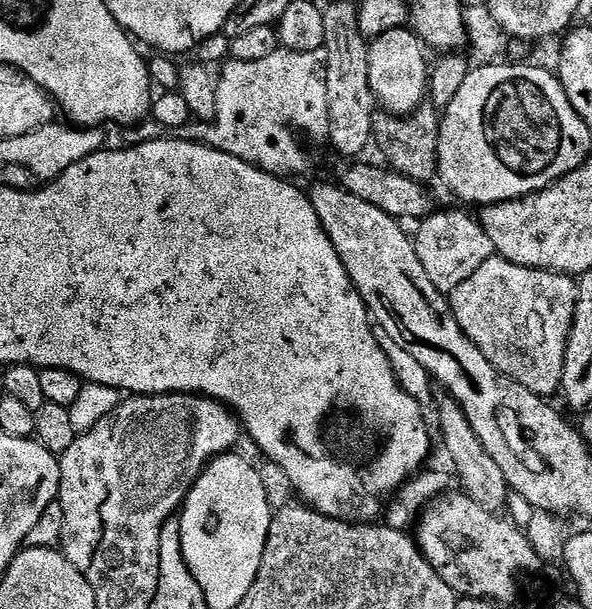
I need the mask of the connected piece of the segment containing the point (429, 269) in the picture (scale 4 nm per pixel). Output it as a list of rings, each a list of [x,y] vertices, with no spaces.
[[[435,210],[417,224],[418,236],[412,242],[416,249],[416,257],[420,257],[420,265],[424,265],[424,273],[428,273],[428,281],[436,285],[443,293],[455,291],[461,283],[468,281],[484,261],[495,258],[496,252],[488,233],[484,233],[481,222],[462,211]]]

